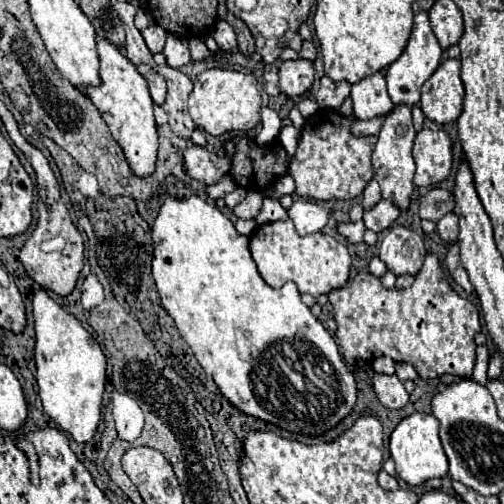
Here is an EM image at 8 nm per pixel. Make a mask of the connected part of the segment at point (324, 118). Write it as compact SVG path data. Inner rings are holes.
M319 109L301 129L297 153L291 161L291 177L297 185L295 193L311 199L353 199L363 193L373 177L371 153L377 137L355 137L351 125L355 115L333 115L337 109Z

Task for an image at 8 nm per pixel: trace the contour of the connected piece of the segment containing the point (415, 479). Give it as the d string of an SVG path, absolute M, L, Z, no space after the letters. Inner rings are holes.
M413 413L413 415L405 417L391 433L389 447L391 447L391 457L395 461L395 467L397 467L397 477L403 479L411 487L421 485L433 477L441 479L449 471L447 457L445 457L441 441L439 441L439 423L433 415Z

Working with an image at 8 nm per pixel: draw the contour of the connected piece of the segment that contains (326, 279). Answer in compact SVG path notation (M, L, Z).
M291 219L273 221L257 227L249 237L249 249L261 277L271 287L283 287L287 281L293 281L299 293L311 293L313 297L319 297L343 287L349 279L351 255L347 247L335 237L321 231L299 235Z

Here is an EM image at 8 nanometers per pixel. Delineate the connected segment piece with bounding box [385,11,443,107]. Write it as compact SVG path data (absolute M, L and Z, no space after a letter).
M425 11L415 15L415 23L413 23L413 33L409 37L407 47L403 49L401 57L397 61L393 61L387 71L385 71L385 79L387 79L387 91L389 97L395 105L417 105L419 97L421 97L421 85L433 75L433 71L439 67L441 63L441 55L443 49L437 43L437 37L433 35L431 27L429 27L429 15Z

